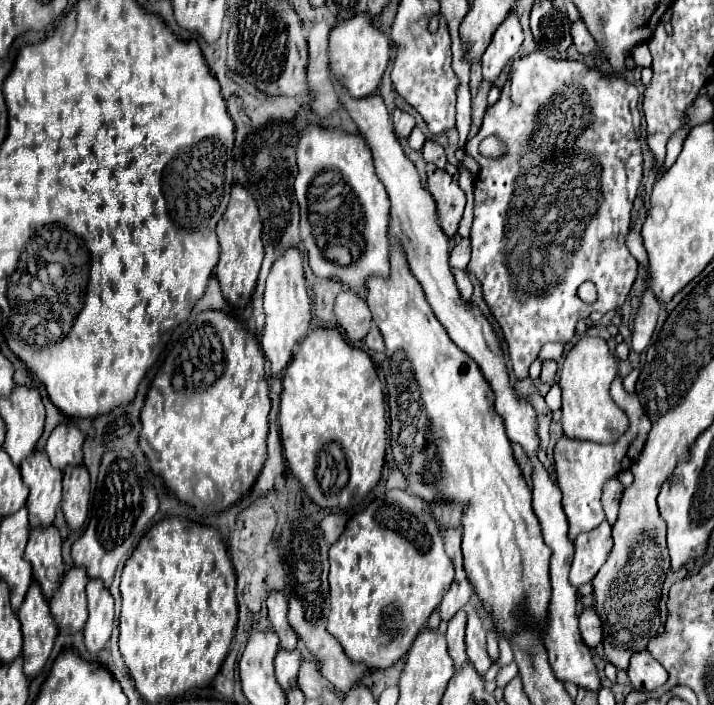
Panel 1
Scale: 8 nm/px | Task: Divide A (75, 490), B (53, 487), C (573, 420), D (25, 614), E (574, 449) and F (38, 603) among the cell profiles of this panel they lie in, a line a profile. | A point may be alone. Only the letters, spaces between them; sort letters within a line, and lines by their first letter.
A
B
C
D F
E

